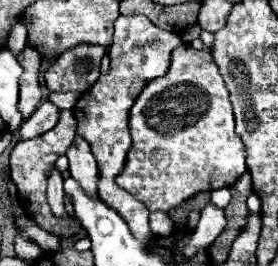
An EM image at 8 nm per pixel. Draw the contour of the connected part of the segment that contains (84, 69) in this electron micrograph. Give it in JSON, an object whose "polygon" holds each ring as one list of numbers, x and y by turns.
{"polygon":[[81,44,63,52,45,72,45,84,51,92,75,90,87,92,99,78,99,64,107,48]]}

